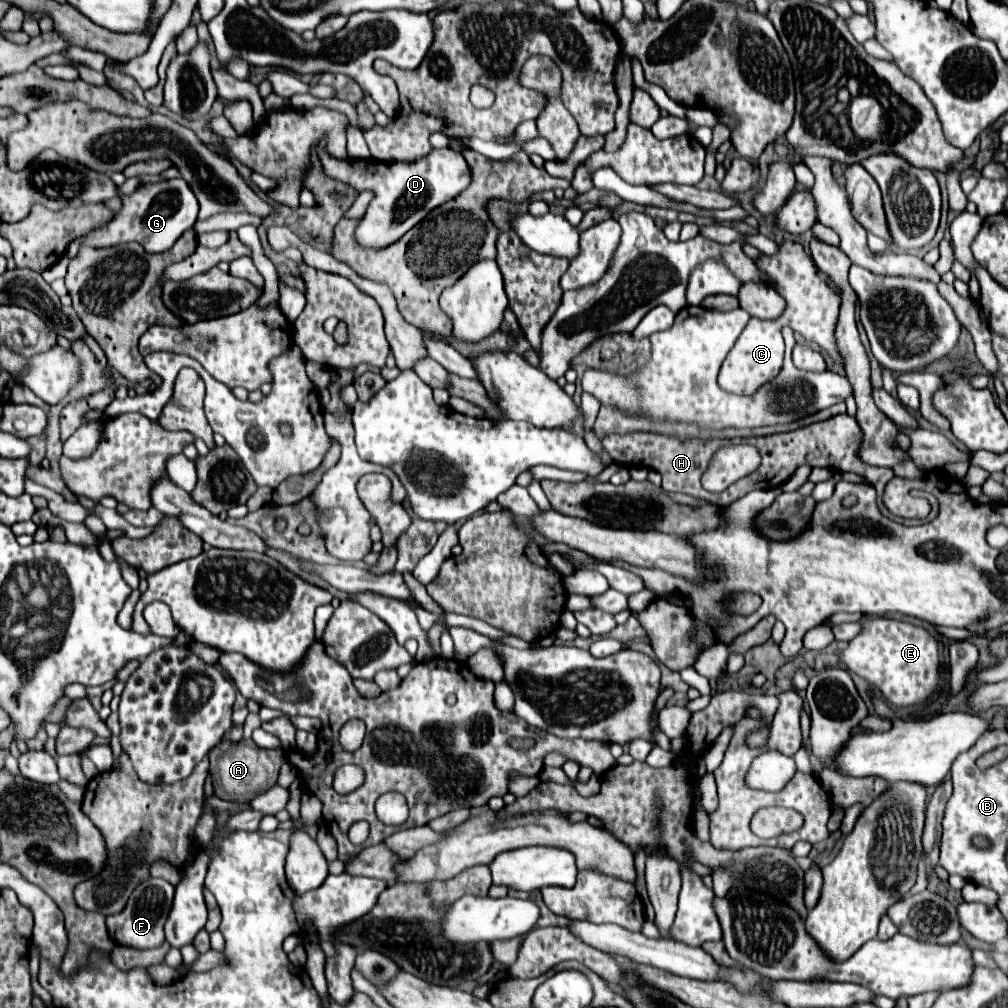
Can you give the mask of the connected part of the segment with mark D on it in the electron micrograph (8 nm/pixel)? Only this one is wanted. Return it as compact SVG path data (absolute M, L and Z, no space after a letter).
M319 144L319 156L327 176L355 186L359 192L373 190L375 200L367 206L365 216L355 228L355 238L361 246L383 248L399 240L433 208L453 200L471 182L469 164L450 147L432 149L415 162L379 162L379 160L335 160L325 154L325 144Z

